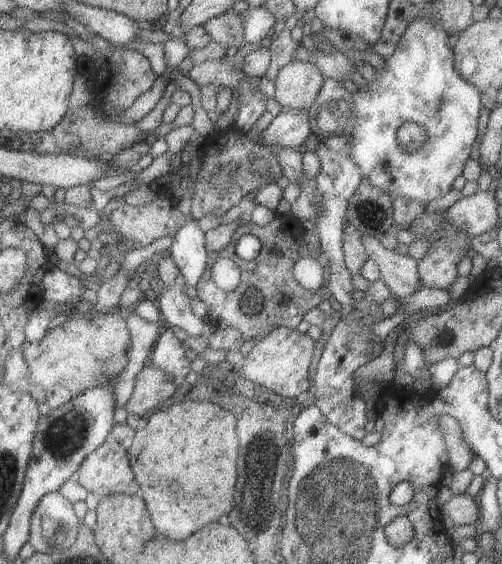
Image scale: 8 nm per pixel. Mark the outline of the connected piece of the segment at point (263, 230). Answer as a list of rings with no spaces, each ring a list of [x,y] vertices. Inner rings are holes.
[[[276,221],[259,226],[238,226],[231,235],[228,245],[219,252],[209,252],[207,270],[196,287],[196,294],[208,308],[208,320],[212,327],[237,329],[243,341],[260,333],[268,325],[276,324],[294,330],[302,316],[312,308],[316,308],[324,299],[331,295],[326,284],[316,291],[304,289],[293,276],[292,266],[298,259],[298,241],[295,241],[290,232],[278,228]],[[244,234],[257,237],[261,243],[258,255],[250,261],[236,260],[241,271],[238,285],[232,291],[224,291],[214,283],[212,266],[220,257],[235,259],[233,247]]]

